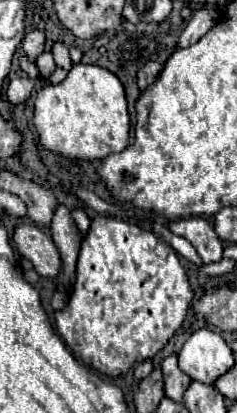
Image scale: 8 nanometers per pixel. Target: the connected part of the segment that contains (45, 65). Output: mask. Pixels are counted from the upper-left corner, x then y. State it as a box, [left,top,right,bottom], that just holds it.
[36,51,56,77]

